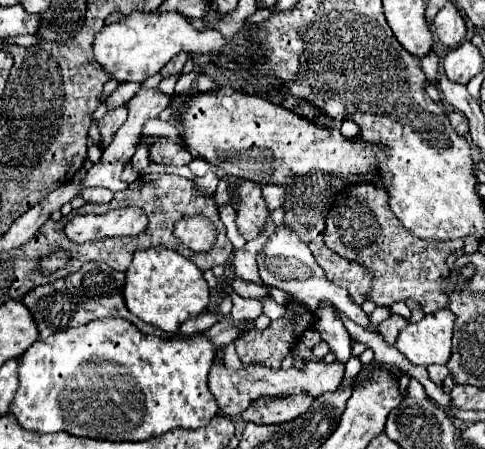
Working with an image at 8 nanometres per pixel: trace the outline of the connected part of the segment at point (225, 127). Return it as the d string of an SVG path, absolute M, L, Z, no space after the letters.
M218 88L192 96L186 108L180 110L178 120L184 128L184 144L194 156L206 158L212 166L222 168L230 176L284 186L286 200L282 208L288 228L292 228L292 232L308 244L328 280L346 288L352 302L358 306L366 302L372 290L370 270L332 252L324 242L324 230L326 216L332 208L332 200L338 196L338 190L358 182L374 184L378 180L378 158L380 154L388 156L388 148L384 144L366 144L360 136L344 138L334 126L320 126L292 110L234 88Z

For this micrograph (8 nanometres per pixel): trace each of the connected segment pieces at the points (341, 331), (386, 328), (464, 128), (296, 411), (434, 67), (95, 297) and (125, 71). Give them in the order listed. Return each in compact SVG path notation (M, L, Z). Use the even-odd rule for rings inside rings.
M318 308L314 328L322 334L322 340L336 354L336 362L346 364L352 358L350 334L332 308Z
M390 314L390 316L380 324L380 334L386 338L386 342L388 342L390 346L394 346L398 332L400 332L402 328L406 328L406 326L408 326L408 318L404 318L404 316L400 316L400 314Z
M452 110L452 112L448 112L448 118L450 118L450 124L452 124L452 128L456 132L460 132L460 134L466 134L468 132L468 118L462 112Z
M306 392L278 398L264 396L260 400L254 400L248 410L242 412L242 418L254 424L282 424L302 416L312 406L312 402L314 398Z
M428 52L424 58L420 58L420 64L424 66L424 74L430 82L438 80L438 56L434 52Z
M88 262L80 272L74 272L52 284L42 284L32 288L24 296L22 304L30 310L34 322L38 324L40 338L48 338L58 330L64 330L70 326L82 326L92 320L100 320L108 316L118 316L136 324L138 318L126 308L126 302L122 296L124 284L126 284L124 272L118 272L102 262Z
M130 12L124 20L116 22L116 24L108 24L104 26L94 40L94 56L98 60L98 64L102 68L106 68L106 72L116 78L118 82L144 82L148 76L158 74L168 62L170 58L174 58L180 52L200 52L200 54L224 54L228 50L228 42L226 38L218 32L218 30L194 30L192 22L188 16L180 14L180 12Z

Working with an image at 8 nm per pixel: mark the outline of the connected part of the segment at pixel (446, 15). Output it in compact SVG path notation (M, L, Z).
M448 2L434 18L434 30L440 42L448 48L458 46L466 36L466 24L452 2Z

